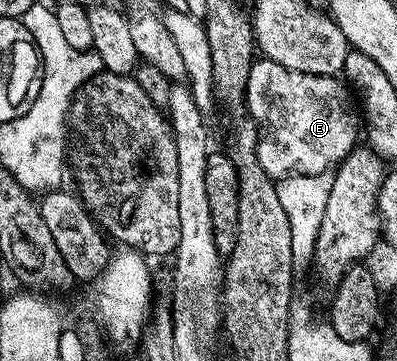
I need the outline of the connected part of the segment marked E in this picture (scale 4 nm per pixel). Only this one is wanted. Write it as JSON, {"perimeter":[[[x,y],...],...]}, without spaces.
{"perimeter":[[[260,57],[255,60],[253,66],[250,67],[248,85],[246,86],[246,101],[247,112],[254,120],[255,126],[259,132],[258,143],[258,163],[262,168],[269,173],[273,179],[285,178],[287,175],[323,175],[329,172],[334,166],[337,166],[346,158],[348,152],[352,151],[357,144],[356,137],[360,135],[360,117],[350,111],[350,95],[346,89],[347,84],[337,76],[318,76],[312,74],[304,74],[302,72],[295,72],[286,67],[274,62],[274,60]]]}

